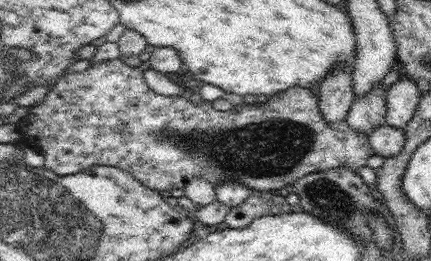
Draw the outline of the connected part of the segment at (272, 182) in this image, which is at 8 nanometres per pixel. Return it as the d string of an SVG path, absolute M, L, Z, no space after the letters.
M120 58L107 60L107 62L93 63L86 70L81 72L64 73L59 80L51 86L43 102L35 106L28 107L29 112L24 119L16 119L17 128L22 134L21 141L28 146L34 146L43 153L44 167L55 171L58 175L77 174L81 171L88 171L93 165L114 166L132 174L141 184L156 191L171 190L173 188L184 189L185 185L195 177L205 178L212 185L217 186L225 181L239 181L246 184L251 190L271 191L284 187L291 187L291 184L298 181L302 176L317 171L328 171L341 167L350 168L357 172L358 168L363 168L368 163L369 158L374 155L370 137L364 132L359 132L353 127L349 127L346 121L339 124L329 124L323 114L319 112L320 94L314 94L309 88L295 86L287 90L272 94L268 98L261 98L253 104L243 103L233 105L229 111L215 110L210 102L203 99L197 105L187 98L185 93L180 96L165 96L153 92L144 80L145 66L131 67Z

